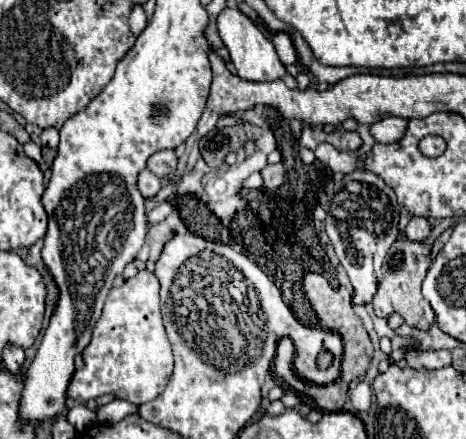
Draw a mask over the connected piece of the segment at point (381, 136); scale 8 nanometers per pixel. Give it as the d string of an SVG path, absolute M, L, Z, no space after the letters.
M386 116L386 118L382 118L370 126L370 134L374 136L376 142L384 142L384 144L398 142L404 136L406 124L408 124L408 120L404 120L404 118Z

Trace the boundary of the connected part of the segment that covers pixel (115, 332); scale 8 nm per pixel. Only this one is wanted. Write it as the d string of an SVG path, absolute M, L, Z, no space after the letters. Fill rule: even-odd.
M140 270L120 288L112 288L100 322L92 334L88 350L84 350L84 368L76 370L68 386L68 396L80 402L114 394L136 406L154 400L172 374L172 348L160 316L160 282L148 270Z

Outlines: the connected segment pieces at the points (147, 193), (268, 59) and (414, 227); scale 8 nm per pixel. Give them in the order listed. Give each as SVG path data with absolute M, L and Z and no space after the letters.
M144 168L140 174L138 174L138 190L144 198L152 198L158 194L160 190L160 178L156 174L152 174L148 168Z
M236 6L232 8L224 8L222 14L218 16L218 30L220 30L220 38L224 42L224 46L230 52L230 58L236 66L236 72L242 80L252 80L252 82L268 82L268 80L284 80L286 86L298 86L298 82L294 80L294 76L290 76L286 72L286 66L280 62L276 48L272 46L272 42L252 24L252 20L248 16L244 16Z
M414 216L414 218L410 220L410 224L406 226L404 234L406 234L408 240L424 242L424 240L430 236L430 224L428 224L426 218L418 218L418 216Z

